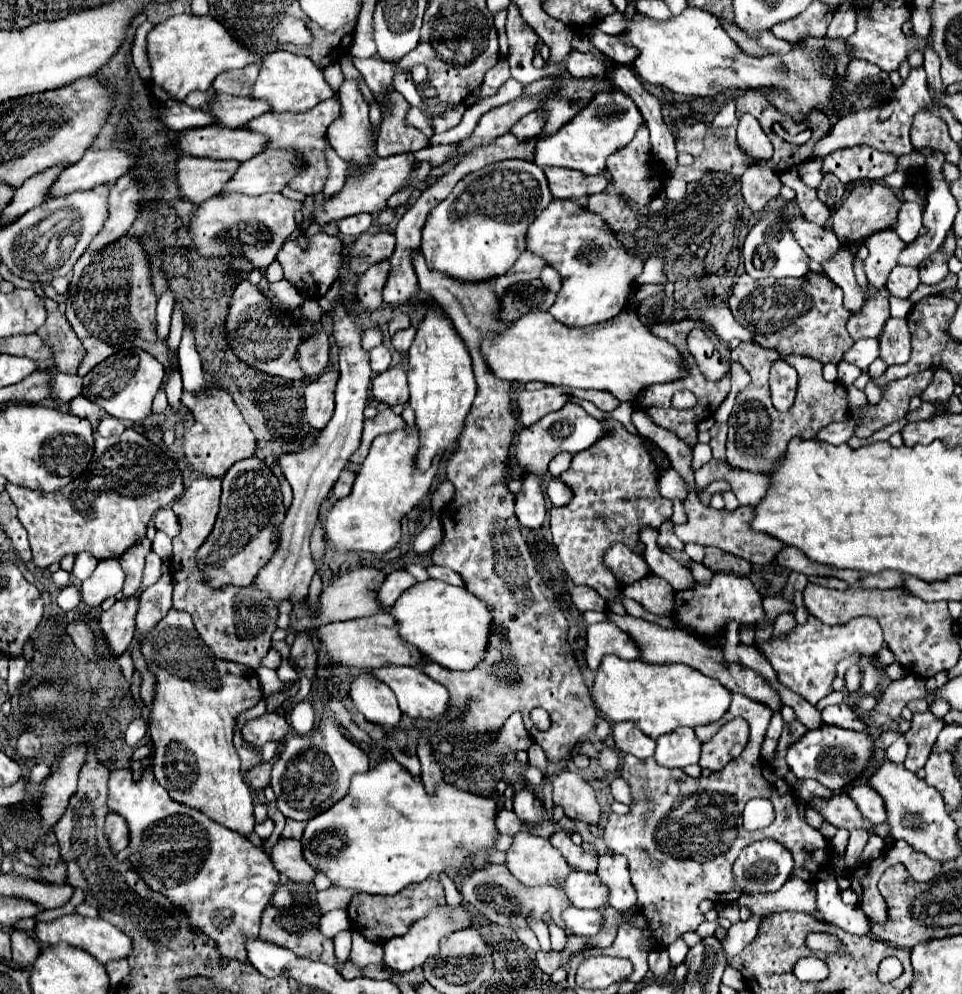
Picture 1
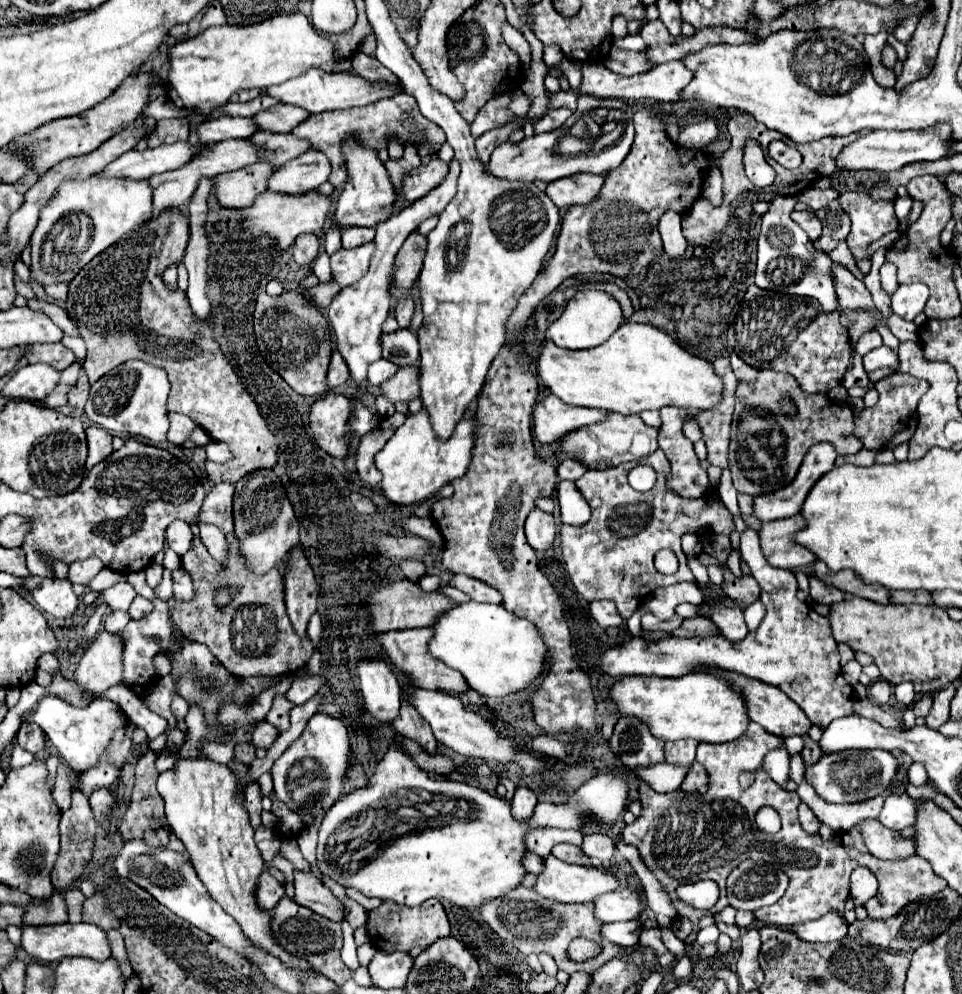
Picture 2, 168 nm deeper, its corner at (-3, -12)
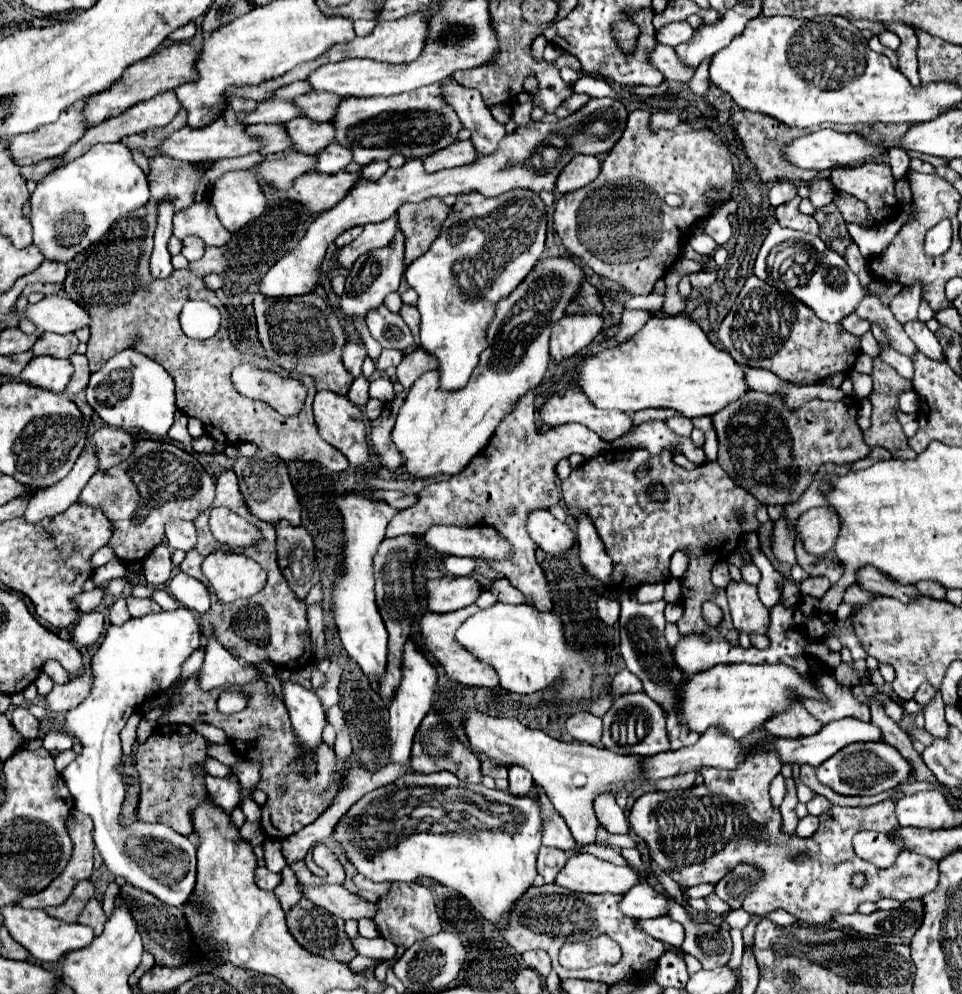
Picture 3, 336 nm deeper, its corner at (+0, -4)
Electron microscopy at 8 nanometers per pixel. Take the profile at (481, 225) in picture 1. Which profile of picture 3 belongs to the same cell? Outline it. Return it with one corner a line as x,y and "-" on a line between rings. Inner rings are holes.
510,190
500,198
484,198
478,192
458,196
458,202
452,206
452,214
442,226
438,240
430,246
426,254
416,258
404,272
410,288
418,294
418,312
422,316
420,322
420,340
422,348
438,358
442,372
440,388
442,390
458,390
464,388
472,370
478,364
480,352
488,346
484,340
484,330
494,316
496,304
500,298
508,296
532,270
538,262
546,240
546,206
538,194
530,190
-
462,274
472,282
474,290
464,288
460,282

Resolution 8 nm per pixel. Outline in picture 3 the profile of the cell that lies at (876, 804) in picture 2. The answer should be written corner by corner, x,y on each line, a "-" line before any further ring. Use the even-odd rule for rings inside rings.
816,796
814,800
810,800
808,804
808,814
812,814
812,816
820,816
822,812
826,812
826,808
830,808
832,804
826,800
826,798
822,798
822,796

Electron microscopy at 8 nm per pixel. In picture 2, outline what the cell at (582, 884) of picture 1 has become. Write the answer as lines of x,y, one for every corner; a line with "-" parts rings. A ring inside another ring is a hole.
619,888
615,892
607,892
593,900
595,918
601,922
625,922
633,920
643,910
643,896
631,888

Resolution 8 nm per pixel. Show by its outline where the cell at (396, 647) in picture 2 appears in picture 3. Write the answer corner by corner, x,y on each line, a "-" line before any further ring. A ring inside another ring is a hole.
476,604
468,606
468,608
462,608
462,610
456,610
456,612
448,612
448,614
434,614
434,612
428,612
420,618
420,642
424,644
424,648
444,666
446,674
460,682
462,686
468,686
468,688
488,688
488,690
494,690
498,686
498,676
496,672
492,672
492,668
488,668
488,664
476,660
476,656
472,656
470,652
464,652
464,648
460,648
460,644
456,644
456,630
460,628
460,624
470,616
474,614
476,610
480,610

